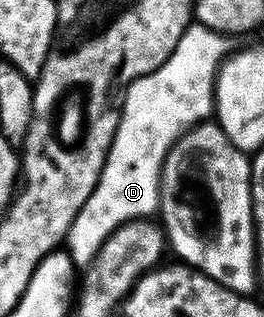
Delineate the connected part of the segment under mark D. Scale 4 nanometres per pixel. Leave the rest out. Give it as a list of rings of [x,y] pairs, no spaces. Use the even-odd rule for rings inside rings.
[[[192,23],[186,29],[172,55],[160,68],[146,76],[136,78],[127,86],[123,95],[124,103],[119,127],[108,149],[97,185],[92,191],[92,195],[88,197],[86,203],[75,215],[68,230],[66,247],[77,266],[87,266],[103,242],[119,226],[132,220],[149,218],[157,212],[160,204],[162,165],[175,142],[213,114],[215,110],[214,86],[217,82],[217,73],[222,62],[231,52],[230,43],[231,40],[226,35],[202,24]]]

